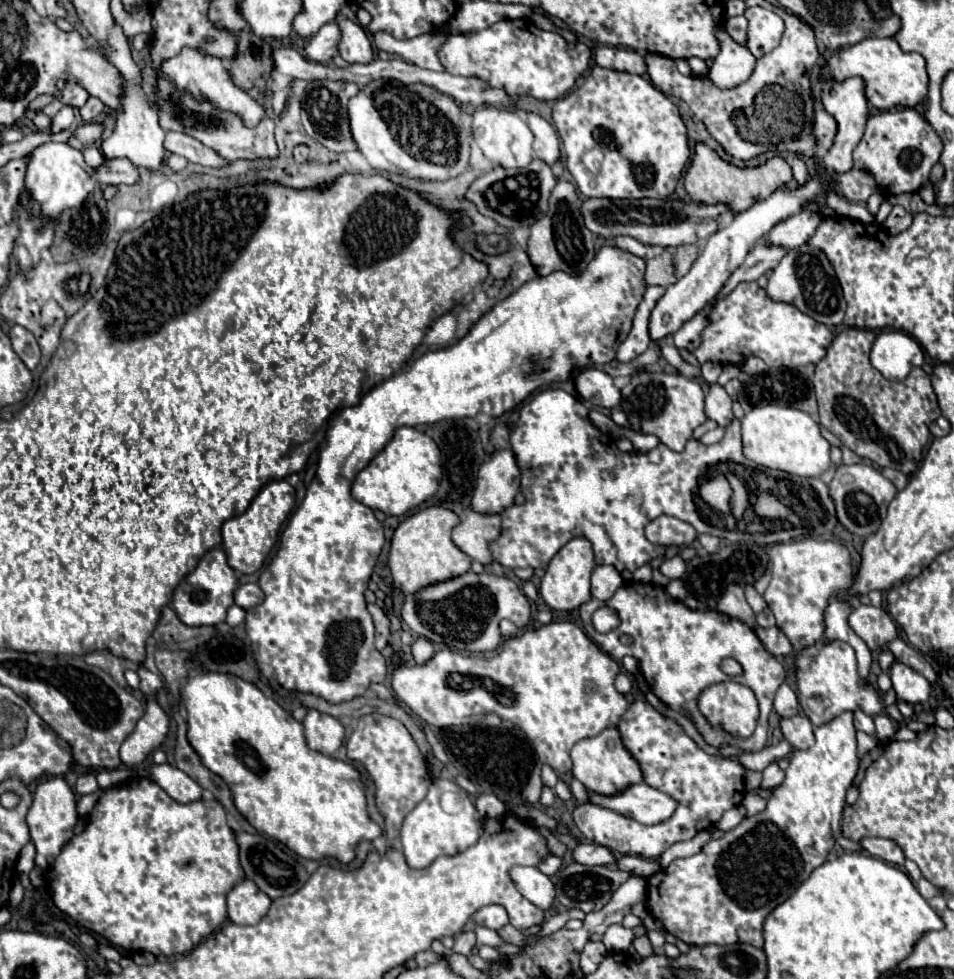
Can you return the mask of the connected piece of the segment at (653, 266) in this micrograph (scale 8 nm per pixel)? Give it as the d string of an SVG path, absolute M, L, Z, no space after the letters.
M664 249L658 257L648 259L646 263L646 283L648 285L672 285L676 281L674 275L676 267L674 267L674 257L668 249Z

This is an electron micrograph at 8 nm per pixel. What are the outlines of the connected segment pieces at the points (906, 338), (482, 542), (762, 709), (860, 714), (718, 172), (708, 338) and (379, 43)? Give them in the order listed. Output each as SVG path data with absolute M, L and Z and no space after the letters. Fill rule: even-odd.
M884 331L878 333L872 351L870 363L890 381L902 381L912 367L924 363L924 351L916 339L902 331Z
M468 507L464 519L452 531L452 541L470 559L476 559L482 565L488 565L488 563L492 563L488 543L498 539L500 531L502 529L500 529L500 515L498 513L484 515L484 513L474 511L472 507Z
M628 583L626 587L620 587L612 599L608 601L598 601L590 599L580 607L580 617L584 623L586 633L590 635L592 641L600 645L602 651L612 655L616 661L622 661L622 657L632 655L640 661L640 671L644 673L648 685L652 691L668 703L672 709L686 713L690 711L694 715L694 725L706 739L706 743L720 747L722 743L730 743L734 747L746 747L746 751L756 751L762 749L767 741L767 721L772 711L772 701L774 695L784 683L784 667L780 661L770 655L756 633L744 625L738 619L732 619L724 613L718 611L692 611L680 601L672 599L664 587L654 585L654 583ZM600 607L610 607L618 613L620 625L608 633L598 633L592 625L592 613ZM726 657L738 657L740 665L744 667L744 673L740 679L736 679L740 685L746 685L754 691L754 695L759 705L759 719L756 730L752 737L748 739L736 739L728 735L722 727L710 725L710 721L700 713L698 709L698 699L700 693L716 683L730 681L726 673L720 671L720 663Z
M856 709L854 711L854 725L856 725L858 731L870 733L870 735L876 733L876 729L874 729L874 717L868 715L868 713L864 713L862 709Z
M696 143L692 165L684 177L684 187L694 201L700 203L728 203L732 211L744 211L752 203L766 199L774 189L792 181L792 169L782 157L772 157L758 167L736 167L724 161L714 149L704 143Z
M756 281L740 283L726 297L716 299L706 315L710 321L700 333L700 345L692 351L700 365L712 361L742 367L744 361L754 355L770 367L800 367L818 363L834 339L826 325L816 323L798 307L792 307L792 303L776 303L774 299L768 299L766 289Z
M384 31L374 33L374 45L394 57L402 57L408 63L430 71L444 71L442 63L434 57L434 39L444 39L446 33L426 33L408 41L398 41Z

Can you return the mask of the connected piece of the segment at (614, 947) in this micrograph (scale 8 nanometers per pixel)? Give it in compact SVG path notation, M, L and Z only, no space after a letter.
M612 925L604 933L604 945L606 945L606 949L610 953L612 951L628 951L628 947L632 945L632 939L636 935L642 935L642 933L646 933L642 927L638 927L638 929L626 929L622 925Z

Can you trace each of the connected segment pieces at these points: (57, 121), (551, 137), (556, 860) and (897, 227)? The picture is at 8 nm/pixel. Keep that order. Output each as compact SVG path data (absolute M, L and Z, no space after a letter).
M64 105L58 111L58 115L52 119L52 131L56 133L56 131L62 131L62 129L68 129L72 125L72 121L74 121L74 107Z
M528 113L526 115L526 123L530 127L530 131L534 133L534 155L542 161L546 161L548 165L552 165L558 157L560 157L560 143L558 143L558 133L554 131L554 127L542 119L536 113Z
M548 853L548 855L542 859L542 863L538 865L538 869L540 869L542 873L546 873L546 875L554 875L554 873L560 869L560 865L562 865L560 857L554 855L554 853Z
M894 205L892 213L884 221L884 227L890 231L890 235L898 235L900 231L904 231L912 225L912 219L914 219L912 213L908 213L902 205Z

